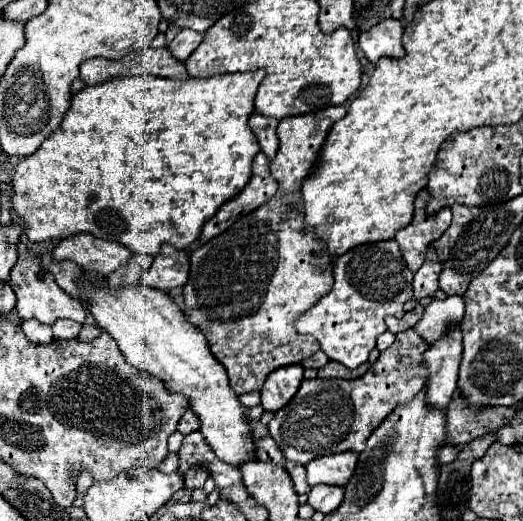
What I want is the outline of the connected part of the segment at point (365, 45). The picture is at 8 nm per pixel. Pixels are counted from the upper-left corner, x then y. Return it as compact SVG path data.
M385 19L369 31L359 35L359 47L371 63L377 63L381 57L403 57L405 49L401 45L403 25L399 19Z

